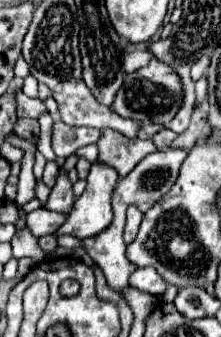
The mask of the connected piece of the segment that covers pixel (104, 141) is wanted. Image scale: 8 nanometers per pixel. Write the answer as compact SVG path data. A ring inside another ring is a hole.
M102 130L102 136L98 140L100 164L110 164L118 172L118 176L128 176L132 168L150 152L156 152L156 146L152 140L140 140L140 138L126 138L116 130Z

